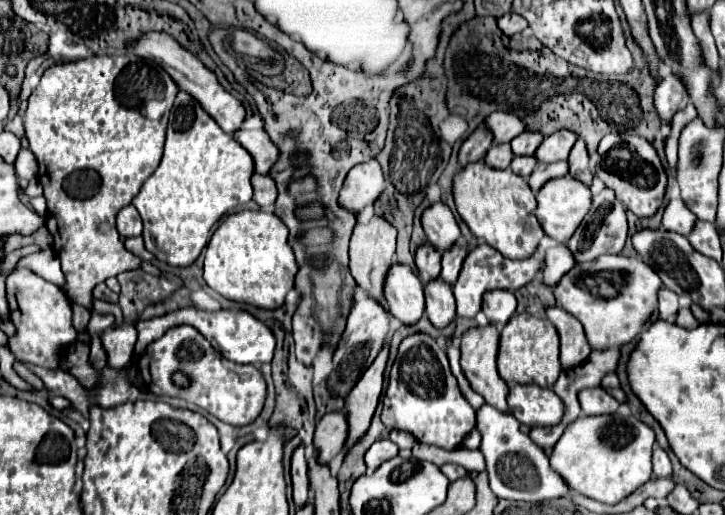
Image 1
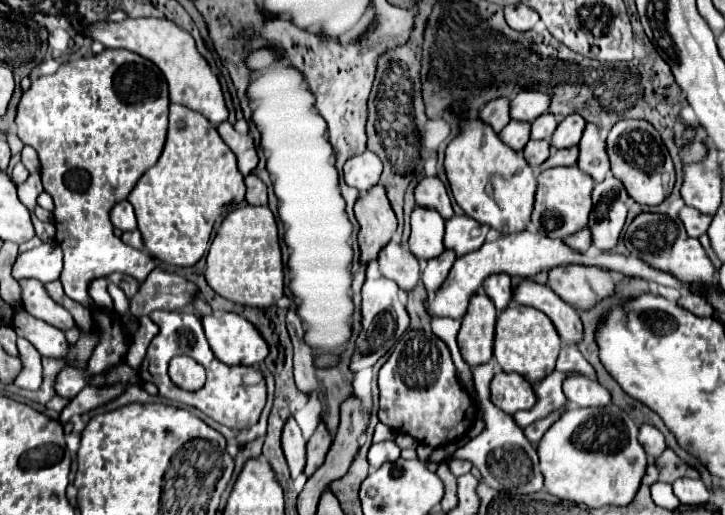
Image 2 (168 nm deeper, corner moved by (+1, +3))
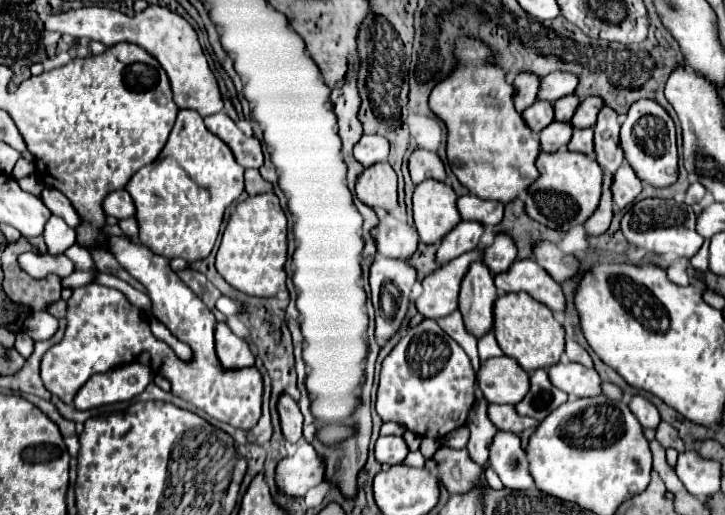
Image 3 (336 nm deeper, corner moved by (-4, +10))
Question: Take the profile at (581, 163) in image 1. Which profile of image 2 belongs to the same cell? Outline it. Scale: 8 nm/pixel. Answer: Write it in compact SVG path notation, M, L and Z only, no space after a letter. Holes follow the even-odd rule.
M587 124L583 130L583 138L579 142L579 160L577 168L589 174L595 182L601 182L609 172L609 160L605 154L605 140L599 138L599 130L595 124Z

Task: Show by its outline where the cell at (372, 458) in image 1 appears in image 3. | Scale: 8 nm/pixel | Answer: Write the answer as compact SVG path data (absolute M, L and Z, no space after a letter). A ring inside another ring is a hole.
M378 437L376 461L382 465L398 465L406 459L408 447L402 437Z

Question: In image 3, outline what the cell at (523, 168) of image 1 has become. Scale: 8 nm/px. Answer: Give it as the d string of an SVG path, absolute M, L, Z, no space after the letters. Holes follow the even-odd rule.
M554 121L550 123L542 133L540 133L540 145L544 151L548 153L554 153L562 147L568 145L570 137L572 137L574 129L570 123L562 123L562 121Z

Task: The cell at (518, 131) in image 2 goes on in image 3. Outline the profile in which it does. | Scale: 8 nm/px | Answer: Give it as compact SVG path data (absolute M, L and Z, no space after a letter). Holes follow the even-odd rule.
M536 101L522 113L522 117L534 133L540 133L544 127L548 127L554 121L554 107L550 101Z

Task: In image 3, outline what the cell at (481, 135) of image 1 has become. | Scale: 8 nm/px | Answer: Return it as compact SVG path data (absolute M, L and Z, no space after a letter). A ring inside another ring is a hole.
M520 73L514 79L514 87L516 87L514 103L518 113L522 113L526 107L530 107L536 101L540 89L540 77L534 73Z

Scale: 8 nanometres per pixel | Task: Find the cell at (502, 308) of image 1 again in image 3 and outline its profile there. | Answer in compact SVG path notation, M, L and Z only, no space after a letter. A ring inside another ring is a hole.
M496 233L494 243L484 247L484 263L492 273L502 273L514 263L516 259L516 245L508 233Z

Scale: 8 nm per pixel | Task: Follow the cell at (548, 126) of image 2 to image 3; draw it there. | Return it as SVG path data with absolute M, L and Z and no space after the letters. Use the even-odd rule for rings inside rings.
M576 95L560 97L560 99L554 103L554 115L556 115L556 121L570 121L578 105L580 105L580 99L578 99Z

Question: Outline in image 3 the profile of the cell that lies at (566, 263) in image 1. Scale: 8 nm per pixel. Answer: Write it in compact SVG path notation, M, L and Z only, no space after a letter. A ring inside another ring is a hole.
M604 173L604 189L602 189L600 205L594 211L594 215L586 221L588 235L602 235L610 227L612 213L614 213L612 211L612 197L610 197L610 181L612 181L612 175L610 173Z

